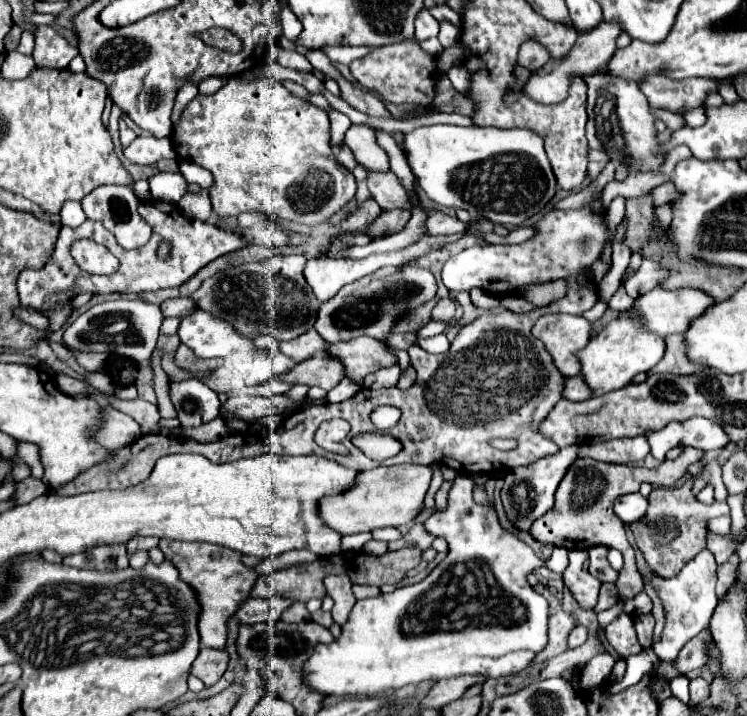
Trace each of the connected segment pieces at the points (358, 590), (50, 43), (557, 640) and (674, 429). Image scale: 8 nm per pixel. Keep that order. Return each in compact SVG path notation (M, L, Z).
M354 584L354 597L356 599L368 599L368 597L376 597L376 595L380 595L380 589L378 587Z
M50 25L36 27L36 45L32 51L36 67L66 69L76 55L78 49L72 43L68 43L54 27Z
M554 615L550 617L548 621L548 645L544 647L544 651L540 651L536 655L536 659L530 663L530 665L538 665L546 659L552 659L556 657L558 653L562 653L566 649L566 639L568 639L568 633L574 629L574 619L570 615Z
M704 417L686 419L686 423L668 423L666 427L662 427L662 431L646 431L644 437L650 443L652 455L660 461L664 461L666 451L678 445L712 451L722 449L728 443L728 435L724 433L724 429Z

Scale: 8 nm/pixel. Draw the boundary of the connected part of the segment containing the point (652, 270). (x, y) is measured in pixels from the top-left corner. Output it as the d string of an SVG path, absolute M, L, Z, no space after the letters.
M644 259L642 265L640 265L640 269L624 283L624 289L626 289L626 293L630 297L636 299L636 297L644 295L646 291L654 289L658 285L658 281L666 279L666 275L668 275L668 269L666 267L656 265L650 259Z

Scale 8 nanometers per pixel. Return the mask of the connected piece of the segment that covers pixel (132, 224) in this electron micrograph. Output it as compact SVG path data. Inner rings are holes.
M102 185L94 189L90 195L82 199L82 209L88 215L88 219L98 219L104 223L104 227L114 233L116 241L124 249L132 247L142 247L147 243L151 235L151 227L138 214L138 201L136 195L132 193L130 187L122 185Z

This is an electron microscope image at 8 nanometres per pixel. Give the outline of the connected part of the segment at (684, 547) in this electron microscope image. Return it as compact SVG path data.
M692 479L686 481L682 487L676 489L654 489L648 497L650 509L648 513L630 525L634 539L638 543L638 549L642 551L648 567L656 571L660 577L674 577L678 571L694 557L702 547L706 547L708 535L708 519L728 515L728 503L714 503L714 505L702 505L692 495Z

